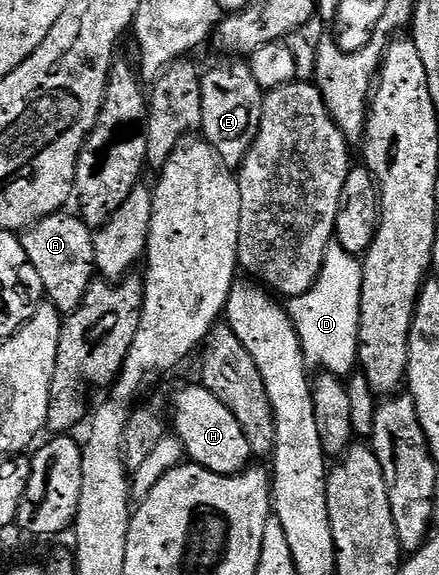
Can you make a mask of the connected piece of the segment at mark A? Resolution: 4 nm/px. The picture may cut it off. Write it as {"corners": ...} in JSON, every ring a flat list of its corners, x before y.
{"corners":[[63,211,55,212,33,224,22,236,26,258,34,270,38,270,38,278,42,278,47,303,53,304,61,314,73,312,82,306,82,298,86,298,86,290,97,275,93,229,79,215,64,215]]}

